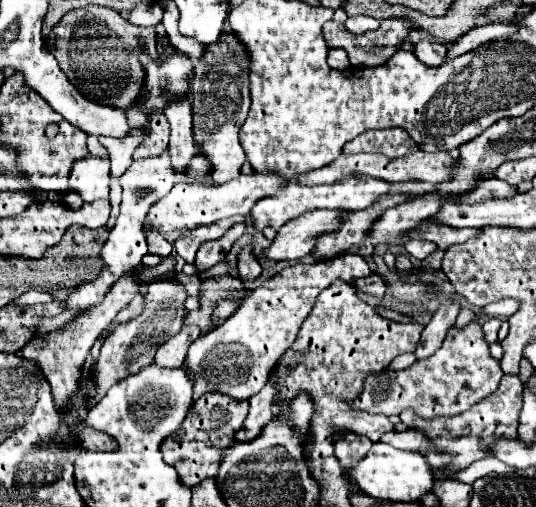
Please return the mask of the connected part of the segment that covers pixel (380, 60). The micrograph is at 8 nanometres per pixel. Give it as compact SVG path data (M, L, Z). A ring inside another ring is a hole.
M394 17L388 21L382 21L382 25L376 31L368 31L364 35L352 35L344 29L344 25L338 25L334 21L328 21L324 25L324 39L328 43L328 47L340 47L348 53L350 63L354 67L376 67L376 65L384 65L404 43L404 39L414 31L414 23L408 21L406 17Z

